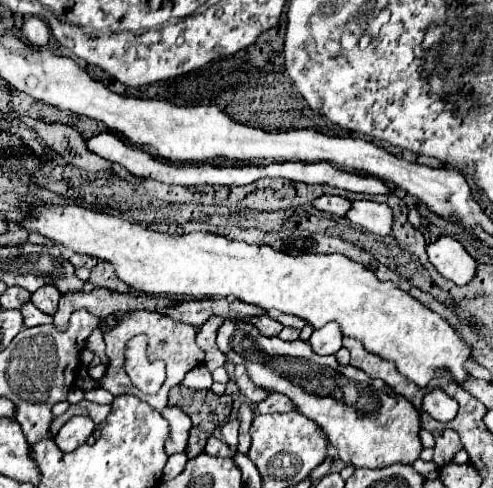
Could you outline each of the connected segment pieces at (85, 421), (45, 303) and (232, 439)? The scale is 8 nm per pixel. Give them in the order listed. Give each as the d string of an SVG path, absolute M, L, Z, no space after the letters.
M72 416L56 434L56 444L64 452L74 452L94 432L96 424L88 416Z
M44 286L44 288L40 288L40 290L36 290L36 292L32 294L32 302L34 302L34 306L36 306L38 310L42 310L42 312L46 312L46 314L54 314L56 308L58 308L60 296L62 296L60 290L56 290L56 288L52 288L52 286Z
M230 420L222 426L222 438L230 448L238 446L238 420Z

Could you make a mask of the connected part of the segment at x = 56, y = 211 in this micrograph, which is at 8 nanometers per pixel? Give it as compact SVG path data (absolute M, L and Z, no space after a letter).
M76 204L68 206L30 206L24 208L28 220L20 226L28 232L40 232L54 244L62 244L72 248L78 254L90 254L102 260L108 260L122 282L130 284L138 292L144 294L184 294L194 298L204 296L234 296L242 302L258 306L262 310L278 310L284 314L300 316L302 320L310 322L314 328L322 328L328 322L338 322L344 336L356 338L364 344L364 350L372 354L380 354L380 358L390 360L396 364L398 372L420 388L424 388L432 378L446 376L456 384L462 384L468 378L466 362L472 360L472 348L452 330L444 318L436 312L414 300L410 294L394 286L392 282L380 282L372 270L364 268L362 264L340 256L340 254L300 254L290 256L284 252L276 252L270 246L252 246L246 242L232 242L218 234L208 232L192 232L184 236L170 236L162 232L148 230L140 224L120 220L116 216L108 216L104 212L88 210Z

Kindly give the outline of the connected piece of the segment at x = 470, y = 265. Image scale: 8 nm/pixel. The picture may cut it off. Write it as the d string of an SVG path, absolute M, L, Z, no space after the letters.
M438 238L428 246L428 258L434 268L458 286L466 286L476 276L476 260L454 238Z

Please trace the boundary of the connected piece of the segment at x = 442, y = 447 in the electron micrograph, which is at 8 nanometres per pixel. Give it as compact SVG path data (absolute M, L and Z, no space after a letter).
M436 430L434 440L436 440L436 446L434 446L432 462L436 462L440 468L444 468L446 464L452 462L452 456L462 448L460 438L454 430Z

